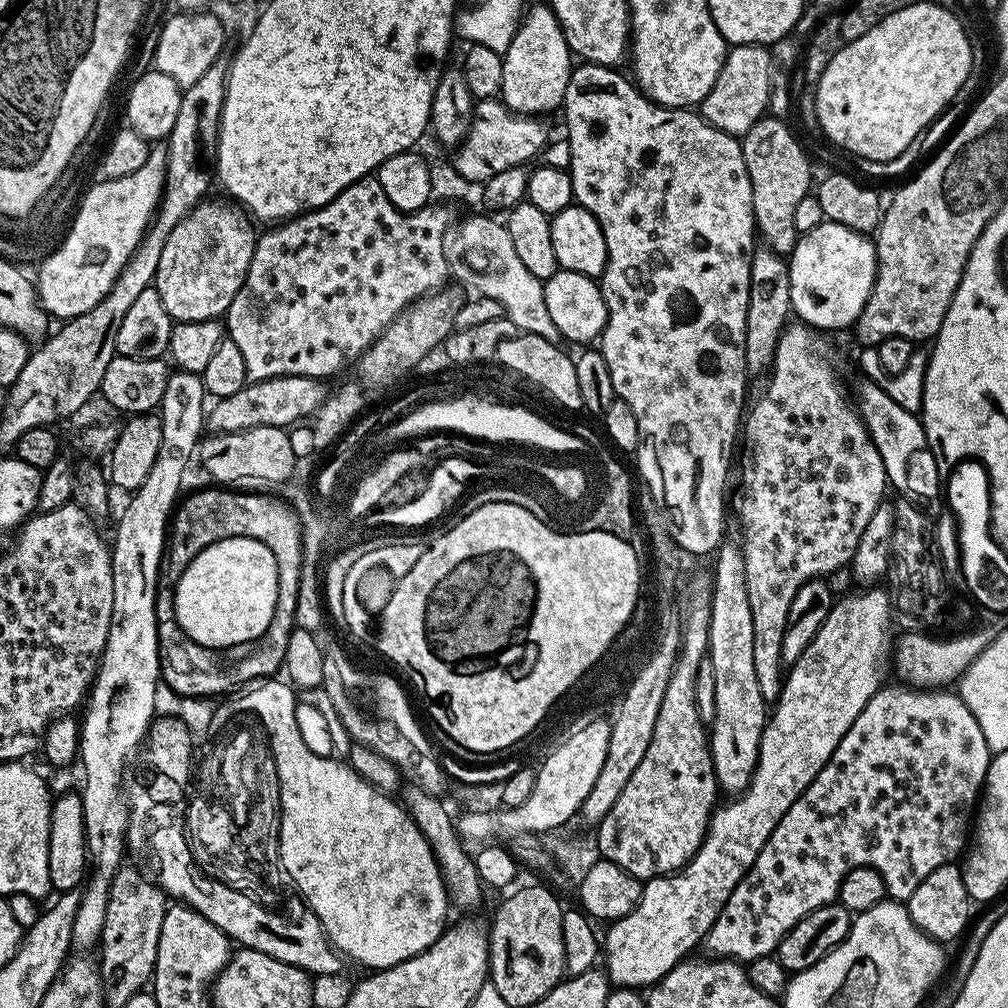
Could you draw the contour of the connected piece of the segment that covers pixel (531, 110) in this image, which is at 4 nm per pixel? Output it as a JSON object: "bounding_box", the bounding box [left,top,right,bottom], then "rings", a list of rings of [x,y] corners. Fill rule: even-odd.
{"bounding_box":[499,2,574,117],"rings":[[[540,2],[527,9],[520,18],[510,46],[505,50],[502,66],[502,86],[499,99],[520,116],[543,117],[561,107],[566,98],[566,86],[574,67],[574,57],[562,34],[562,26],[547,3]]]}

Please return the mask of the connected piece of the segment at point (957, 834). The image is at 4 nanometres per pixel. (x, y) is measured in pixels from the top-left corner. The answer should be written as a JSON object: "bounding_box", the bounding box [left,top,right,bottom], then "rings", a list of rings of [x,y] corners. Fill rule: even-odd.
{"bounding_box":[702,686,994,962],"rings":[[[881,686],[872,695],[870,702],[866,702],[866,706],[862,706],[862,714],[858,714],[858,718],[854,718],[854,726],[850,726],[850,730],[846,730],[842,742],[838,742],[838,746],[834,750],[834,754],[830,754],[826,766],[822,766],[822,770],[816,775],[814,782],[810,782],[810,786],[794,802],[794,806],[790,806],[790,810],[786,810],[786,814],[770,834],[766,846],[762,846],[754,866],[750,866],[750,870],[742,878],[742,882],[738,882],[738,886],[734,886],[726,906],[722,906],[714,926],[710,926],[708,935],[702,941],[703,947],[708,947],[712,951],[709,953],[713,957],[727,958],[737,962],[751,962],[754,958],[773,955],[784,935],[803,916],[818,910],[824,904],[831,904],[837,899],[840,883],[843,882],[844,875],[851,868],[873,868],[882,878],[885,893],[897,902],[907,902],[910,894],[914,894],[914,890],[918,890],[918,886],[922,886],[922,878],[934,874],[934,870],[938,870],[938,866],[953,863],[965,851],[970,840],[970,825],[973,823],[978,801],[982,796],[984,779],[994,755],[986,746],[986,737],[982,734],[982,726],[978,726],[978,718],[974,718],[974,714],[970,714],[966,702],[955,691],[911,686],[888,687]]]}

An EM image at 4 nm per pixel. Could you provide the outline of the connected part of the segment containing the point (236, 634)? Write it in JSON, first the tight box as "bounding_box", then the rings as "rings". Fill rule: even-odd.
{"bounding_box":[174,536,278,650],"rings":[[[245,536],[228,537],[222,542],[214,542],[208,544],[201,550],[193,560],[187,561],[183,565],[184,573],[180,576],[180,581],[175,581],[176,597],[174,598],[174,606],[176,607],[176,621],[182,632],[185,632],[194,642],[198,642],[204,648],[213,648],[215,650],[225,650],[224,648],[232,648],[235,644],[251,645],[260,636],[267,633],[274,618],[275,608],[278,604],[278,566],[274,554],[270,554],[270,550],[262,542],[258,542],[254,538],[246,538]]]}

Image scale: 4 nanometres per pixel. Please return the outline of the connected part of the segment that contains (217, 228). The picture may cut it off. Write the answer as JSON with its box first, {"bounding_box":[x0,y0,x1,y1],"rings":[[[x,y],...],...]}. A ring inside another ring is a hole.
{"bounding_box":[154,198,258,322],"rings":[[[205,198],[193,206],[170,230],[170,238],[162,246],[154,287],[174,322],[220,320],[243,286],[254,258],[258,232],[252,229],[248,213],[231,199],[212,199]]]}

